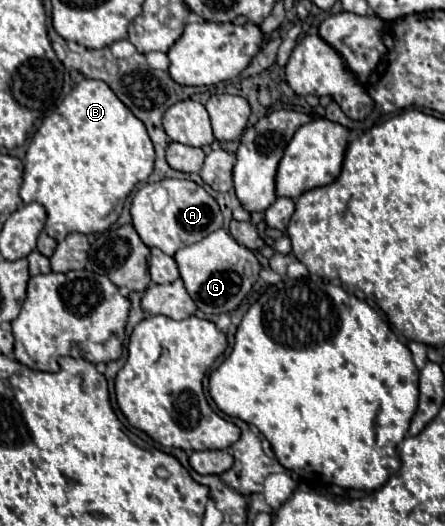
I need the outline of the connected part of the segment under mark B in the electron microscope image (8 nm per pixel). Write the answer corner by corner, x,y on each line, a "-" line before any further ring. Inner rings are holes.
83,79
71,93
61,101
61,105
43,119
37,129
27,155
21,183
23,203
41,203
47,211
45,231
55,241
63,241
69,233
101,233
109,229
123,205
127,195
139,181
145,181
153,171
155,151
145,125
115,97
107,83
99,79

